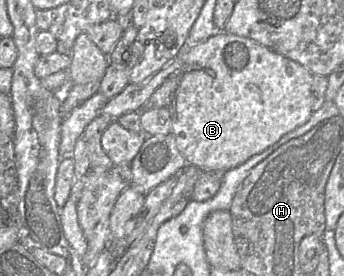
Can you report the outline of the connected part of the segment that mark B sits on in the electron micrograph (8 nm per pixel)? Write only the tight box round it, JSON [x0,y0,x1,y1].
[169,30,313,171]

